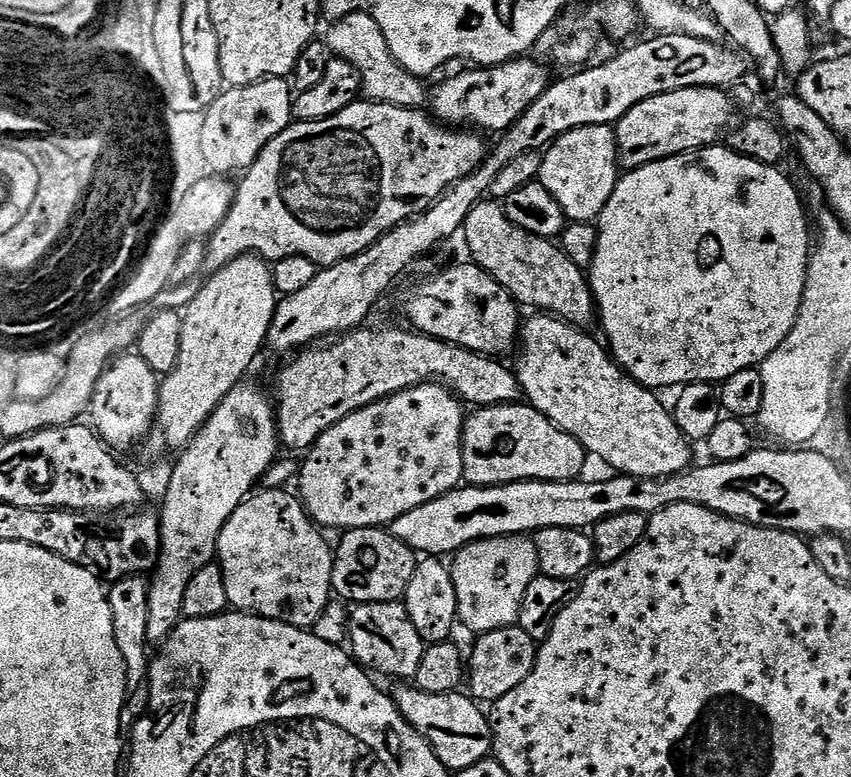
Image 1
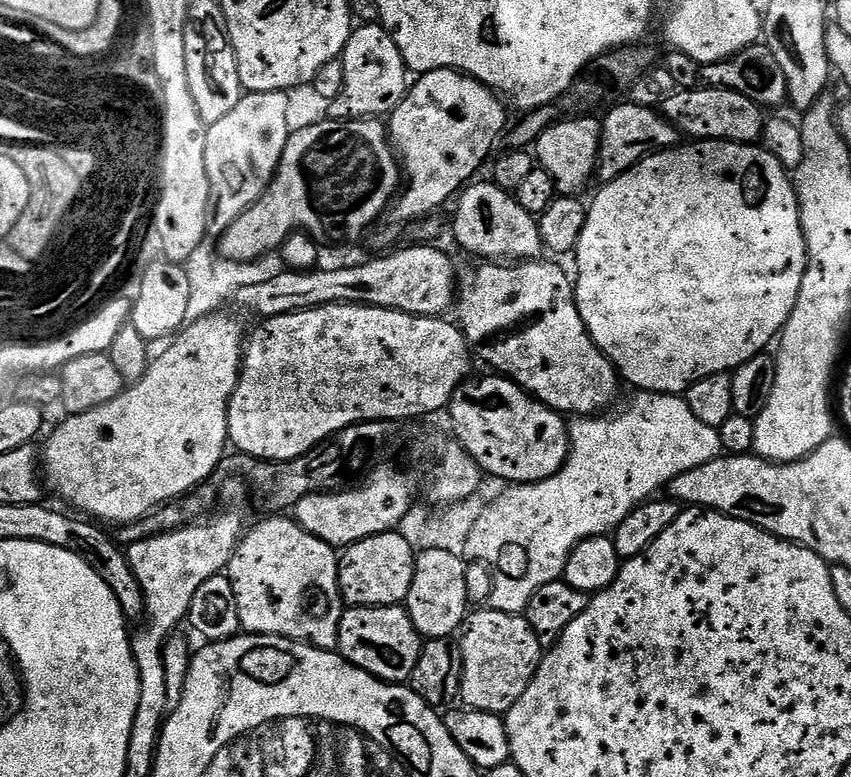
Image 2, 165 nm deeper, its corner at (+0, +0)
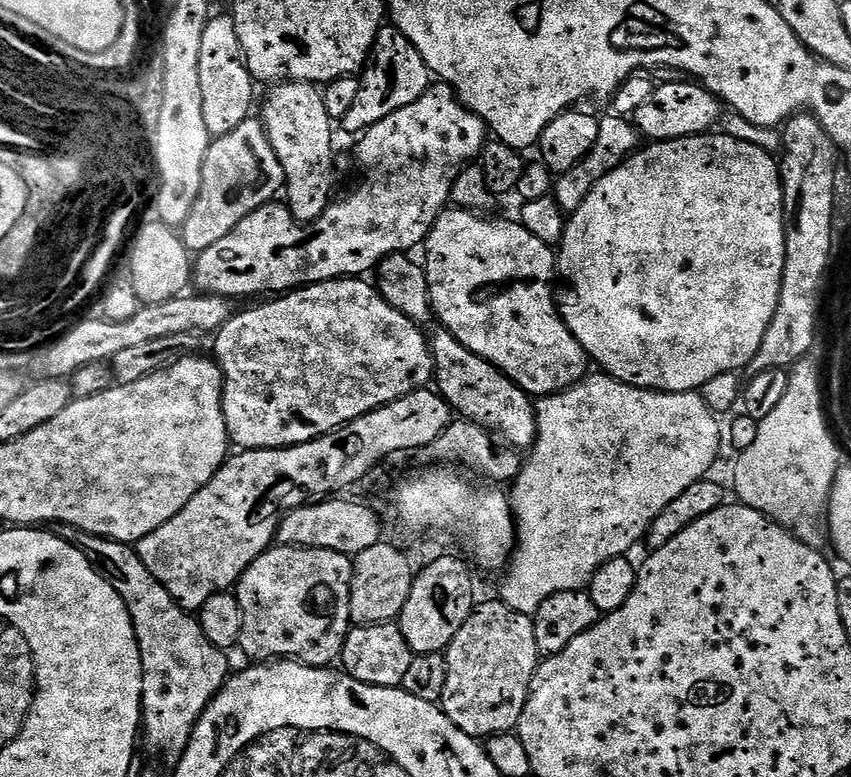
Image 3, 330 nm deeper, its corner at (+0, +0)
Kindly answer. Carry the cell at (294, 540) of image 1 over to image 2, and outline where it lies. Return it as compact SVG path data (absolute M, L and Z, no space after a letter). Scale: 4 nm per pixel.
M272 514L269 517L269 520L253 528L251 525L240 537L240 545L234 550L226 569L227 578L234 586L234 598L238 598L240 627L245 633L254 636L281 636L287 640L313 644L315 648L335 649L338 626L346 610L344 597L340 595L337 549L322 542L322 538L310 534L287 515Z

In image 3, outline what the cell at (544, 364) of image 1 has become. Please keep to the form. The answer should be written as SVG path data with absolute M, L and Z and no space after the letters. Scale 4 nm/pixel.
M452 206L441 212L434 226L428 231L426 249L428 248L429 260L428 264L426 263L426 271L428 273L428 293L432 299L432 312L435 319L437 316L442 327L450 334L454 334L456 341L466 346L466 350L478 354L486 362L493 364L503 376L507 376L533 398L552 396L556 392L566 390L572 384L580 383L589 371L590 361L584 353L584 347L578 342L578 338L574 338L574 334L566 326L561 309L558 304L556 308L556 300L552 297L552 275L555 277L558 272L558 256L553 245L534 238L534 234L530 234L530 230L523 228L515 219L483 220L480 216L483 215L466 208Z

